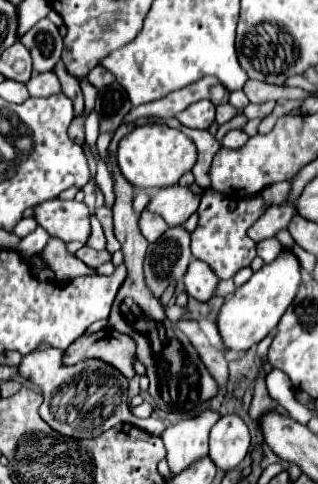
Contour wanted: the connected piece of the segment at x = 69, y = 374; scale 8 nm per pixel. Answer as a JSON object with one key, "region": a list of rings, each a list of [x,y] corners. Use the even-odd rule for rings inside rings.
{"region":[[[61,349],[33,351],[19,365],[21,377],[39,385],[45,395],[45,403],[39,407],[41,419],[57,433],[73,439],[93,439],[119,423],[129,423],[133,413],[129,413],[129,383],[125,375],[113,365],[109,367],[109,363],[95,359],[65,365],[63,353]]]}

